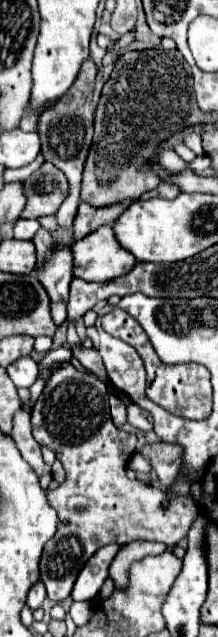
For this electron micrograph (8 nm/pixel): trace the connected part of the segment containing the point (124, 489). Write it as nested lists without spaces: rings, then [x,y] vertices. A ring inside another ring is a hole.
[[[62,362],[52,372],[50,380],[44,386],[44,392],[40,394],[40,398],[32,408],[34,438],[42,446],[48,446],[66,470],[66,482],[60,486],[60,490],[56,488],[46,492],[48,504],[58,514],[58,530],[54,538],[46,542],[40,558],[40,578],[46,586],[48,598],[54,602],[70,596],[76,576],[84,568],[86,560],[98,548],[110,542],[124,546],[132,540],[152,540],[152,542],[164,542],[166,546],[176,546],[188,534],[190,524],[198,514],[198,506],[194,504],[194,500],[190,500],[190,496],[168,498],[166,492],[158,488],[152,488],[148,484],[144,486],[144,482],[140,480],[128,480],[126,464],[134,454],[136,436],[114,426],[108,410],[108,396],[110,394],[106,384],[96,374],[82,374],[70,362]]]

